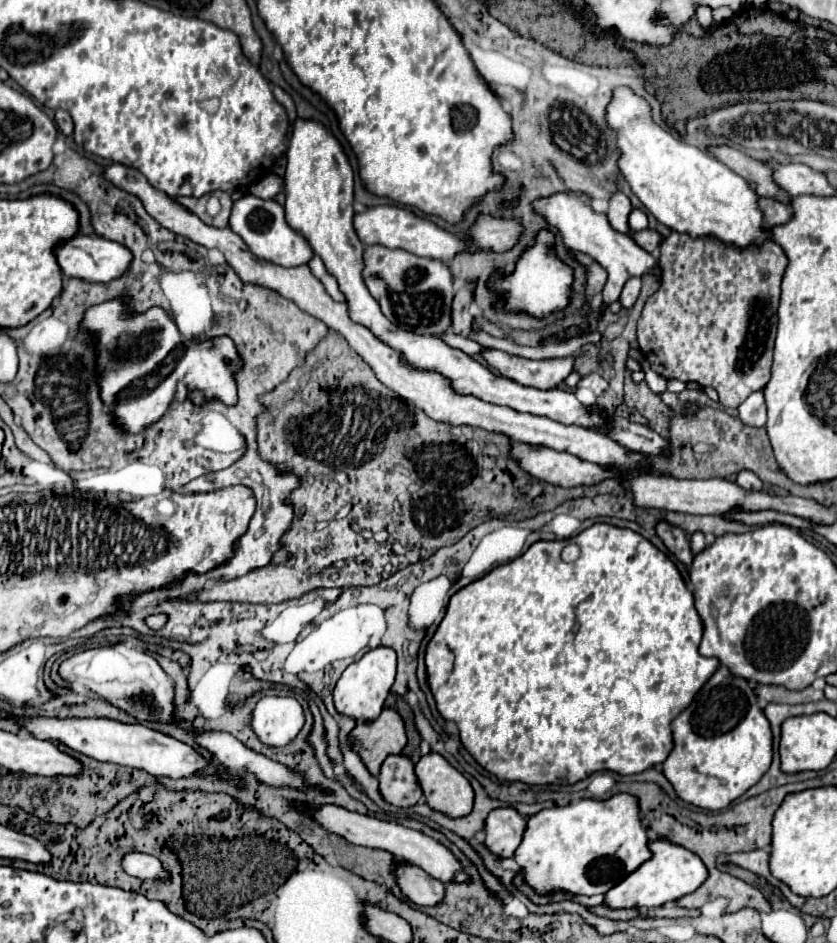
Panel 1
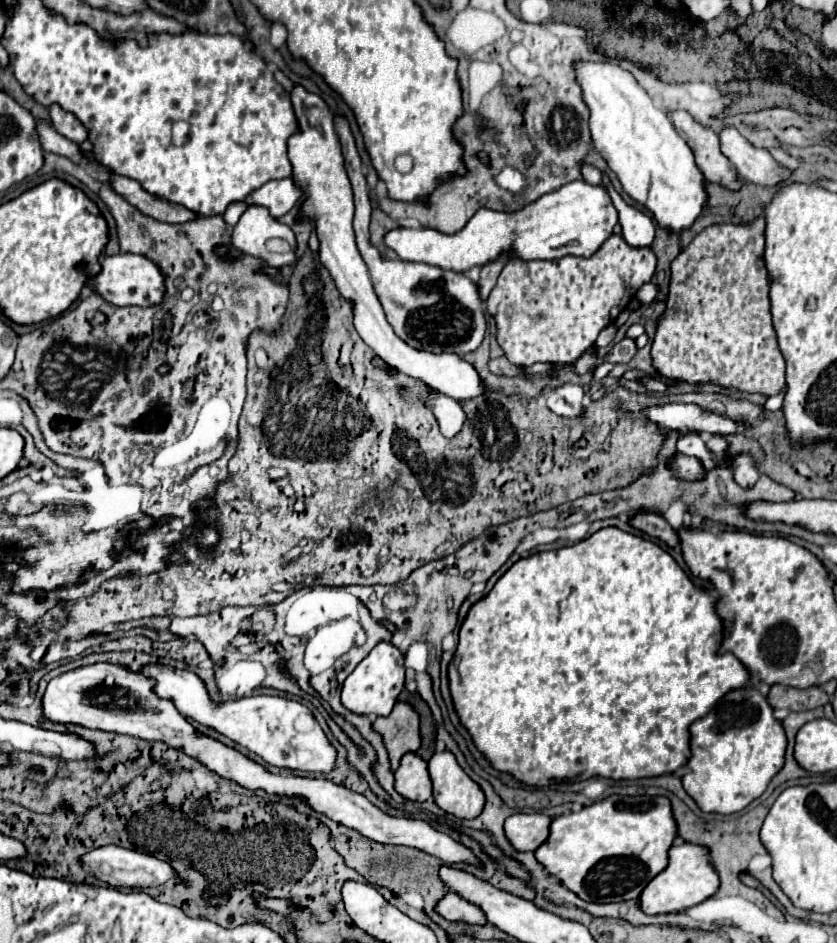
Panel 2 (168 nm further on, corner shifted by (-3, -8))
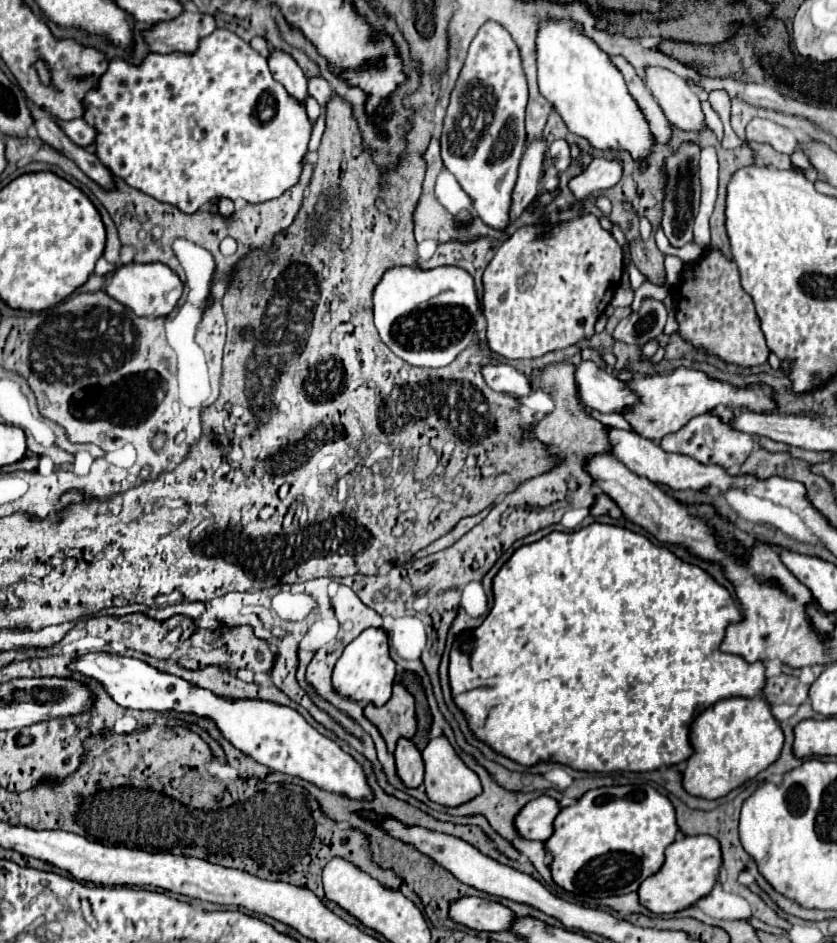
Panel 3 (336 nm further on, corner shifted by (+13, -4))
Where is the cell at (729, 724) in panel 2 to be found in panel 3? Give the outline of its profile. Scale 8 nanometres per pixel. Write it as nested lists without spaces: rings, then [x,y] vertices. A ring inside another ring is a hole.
[[[728,697],[710,705],[692,721],[690,745],[694,753],[686,761],[682,787],[694,797],[714,801],[774,763],[784,745],[784,735],[764,697]]]

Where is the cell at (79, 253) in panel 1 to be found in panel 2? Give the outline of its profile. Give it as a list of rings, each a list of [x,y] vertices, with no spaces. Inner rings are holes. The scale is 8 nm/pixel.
[[[120,253],[114,257],[104,257],[102,259],[102,271],[92,277],[90,285],[98,295],[102,295],[106,301],[118,305],[118,307],[128,307],[128,305],[138,305],[138,307],[154,307],[162,305],[162,297],[166,293],[166,277],[162,269],[142,257],[142,255],[132,255],[132,253]]]

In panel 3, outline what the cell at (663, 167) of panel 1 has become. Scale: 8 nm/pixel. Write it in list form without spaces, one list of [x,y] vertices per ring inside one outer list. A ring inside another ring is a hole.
[[[544,21],[538,31],[538,85],[540,93],[554,105],[566,127],[584,137],[600,151],[628,151],[640,169],[648,167],[648,157],[656,145],[650,123],[636,99],[630,95],[620,69],[598,45],[580,33],[570,21]]]

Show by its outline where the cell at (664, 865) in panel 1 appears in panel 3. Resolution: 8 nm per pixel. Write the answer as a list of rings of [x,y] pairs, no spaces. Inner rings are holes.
[[[710,835],[680,837],[666,847],[666,861],[660,867],[660,871],[644,879],[642,885],[638,887],[638,901],[656,915],[686,909],[710,893],[710,889],[716,883],[718,867],[720,867],[720,845],[714,837]]]

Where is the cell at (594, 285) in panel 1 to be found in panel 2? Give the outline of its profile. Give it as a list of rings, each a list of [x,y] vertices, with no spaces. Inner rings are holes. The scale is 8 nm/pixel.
[[[610,235],[602,243],[600,251],[590,257],[566,255],[550,261],[522,261],[514,257],[502,269],[498,283],[486,301],[488,313],[496,319],[498,345],[504,349],[506,359],[520,367],[530,367],[544,361],[574,363],[594,347],[598,333],[612,325],[616,317],[628,309],[638,287],[652,279],[654,269],[656,257],[652,249],[634,249],[622,235]]]

